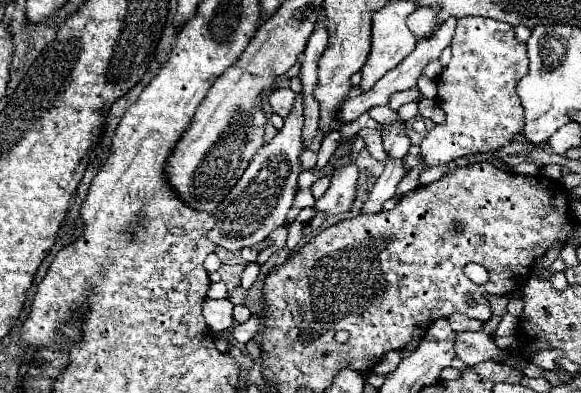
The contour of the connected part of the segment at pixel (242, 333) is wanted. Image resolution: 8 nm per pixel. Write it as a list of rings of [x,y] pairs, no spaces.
[[[250,317],[250,321],[242,323],[242,325],[236,325],[236,329],[232,329],[232,337],[238,341],[238,343],[248,343],[250,339],[254,339],[258,335],[258,319],[256,317]]]

